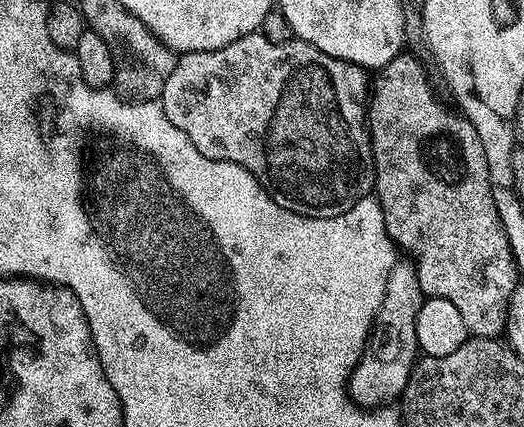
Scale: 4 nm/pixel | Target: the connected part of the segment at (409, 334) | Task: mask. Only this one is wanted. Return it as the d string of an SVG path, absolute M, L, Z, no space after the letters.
M416 273L387 277L387 289L379 313L375 313L365 348L361 351L355 369L349 374L349 397L361 409L381 409L384 403L400 400L407 381L413 372L413 364L419 358L419 348L415 337L415 321L419 309L427 298L419 285Z

